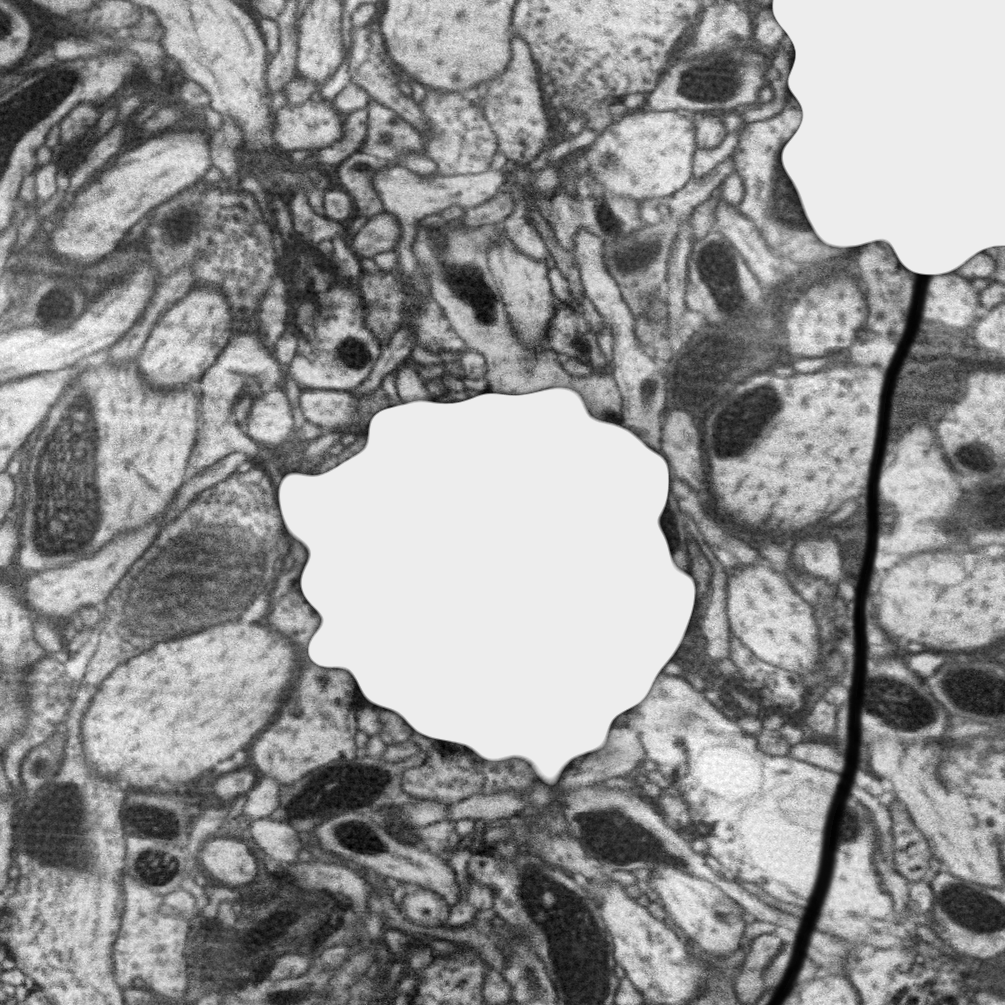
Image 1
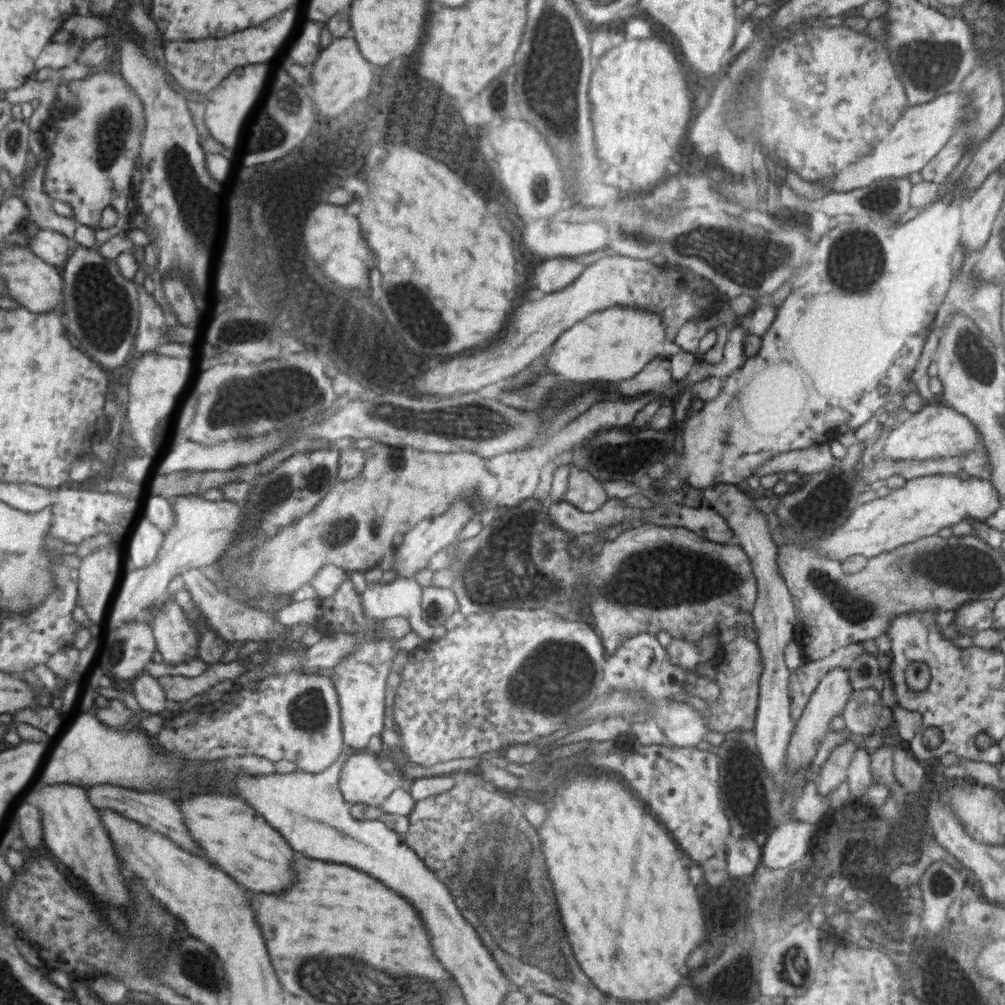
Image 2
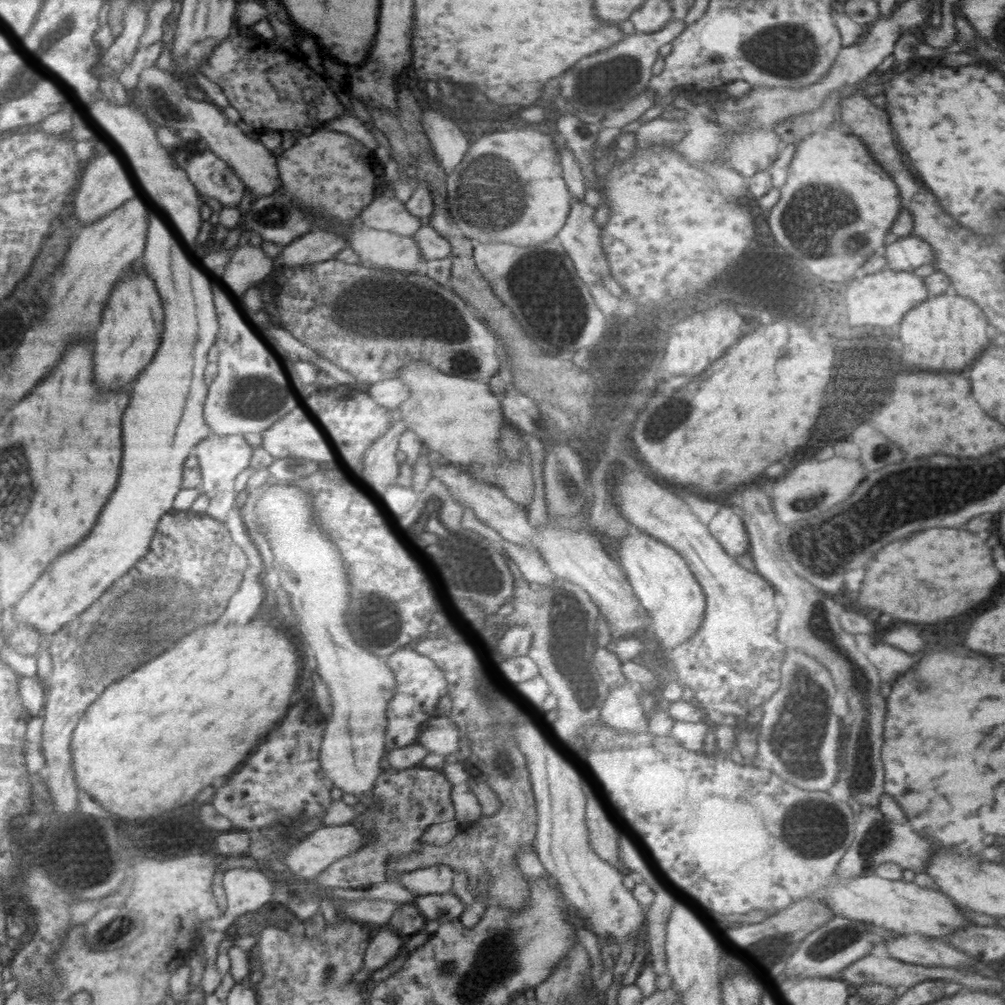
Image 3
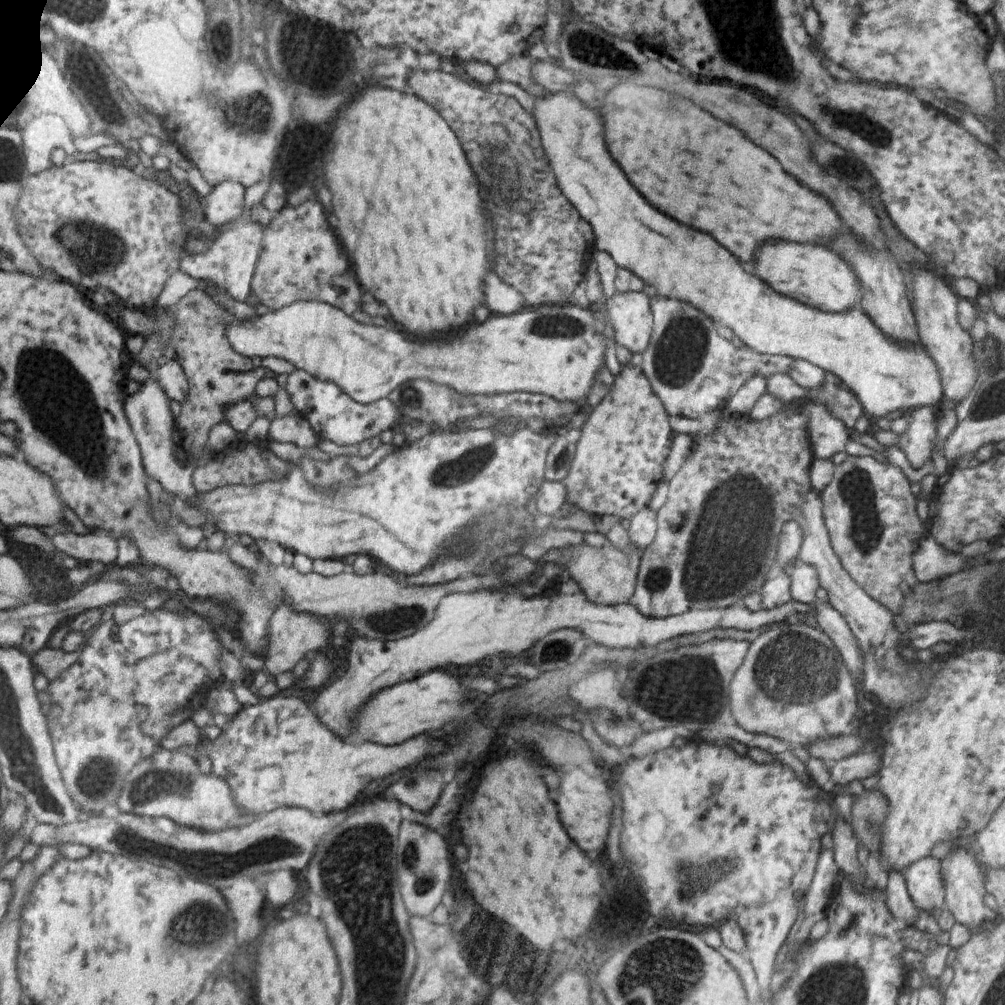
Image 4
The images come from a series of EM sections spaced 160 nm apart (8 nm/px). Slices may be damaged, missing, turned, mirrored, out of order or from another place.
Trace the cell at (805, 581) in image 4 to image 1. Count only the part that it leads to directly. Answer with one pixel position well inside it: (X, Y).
(410, 197)

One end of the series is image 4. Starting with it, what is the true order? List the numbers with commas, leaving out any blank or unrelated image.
4, 3, 2, 1

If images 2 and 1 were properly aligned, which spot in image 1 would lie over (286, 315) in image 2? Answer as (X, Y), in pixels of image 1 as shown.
(731, 291)

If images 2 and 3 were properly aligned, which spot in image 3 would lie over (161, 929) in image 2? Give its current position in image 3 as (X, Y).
(19, 305)

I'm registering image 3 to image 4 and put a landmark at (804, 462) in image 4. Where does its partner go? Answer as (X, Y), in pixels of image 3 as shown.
(285, 262)

